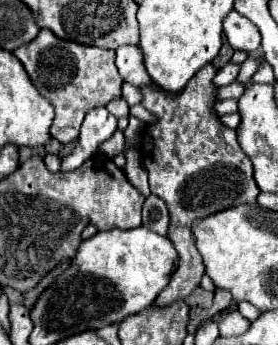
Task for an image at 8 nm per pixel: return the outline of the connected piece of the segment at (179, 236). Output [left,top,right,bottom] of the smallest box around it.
[140,64,260,306]

